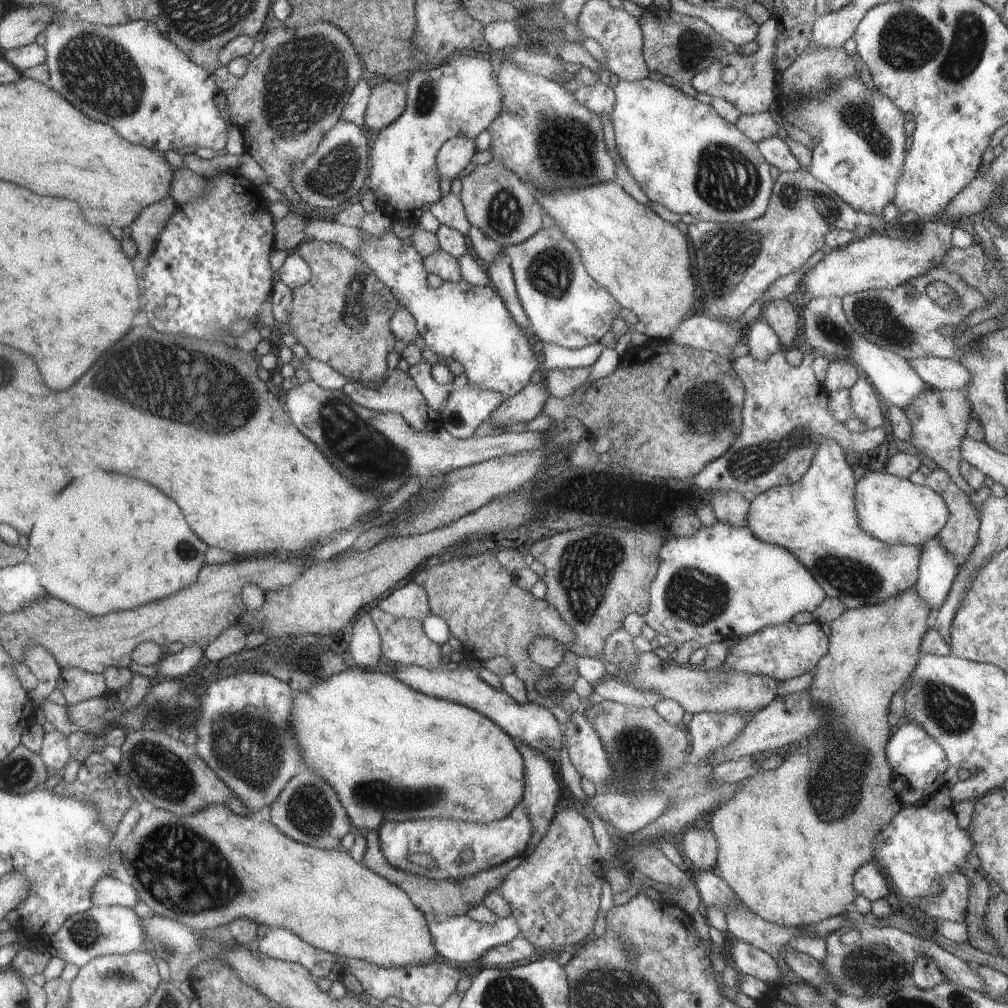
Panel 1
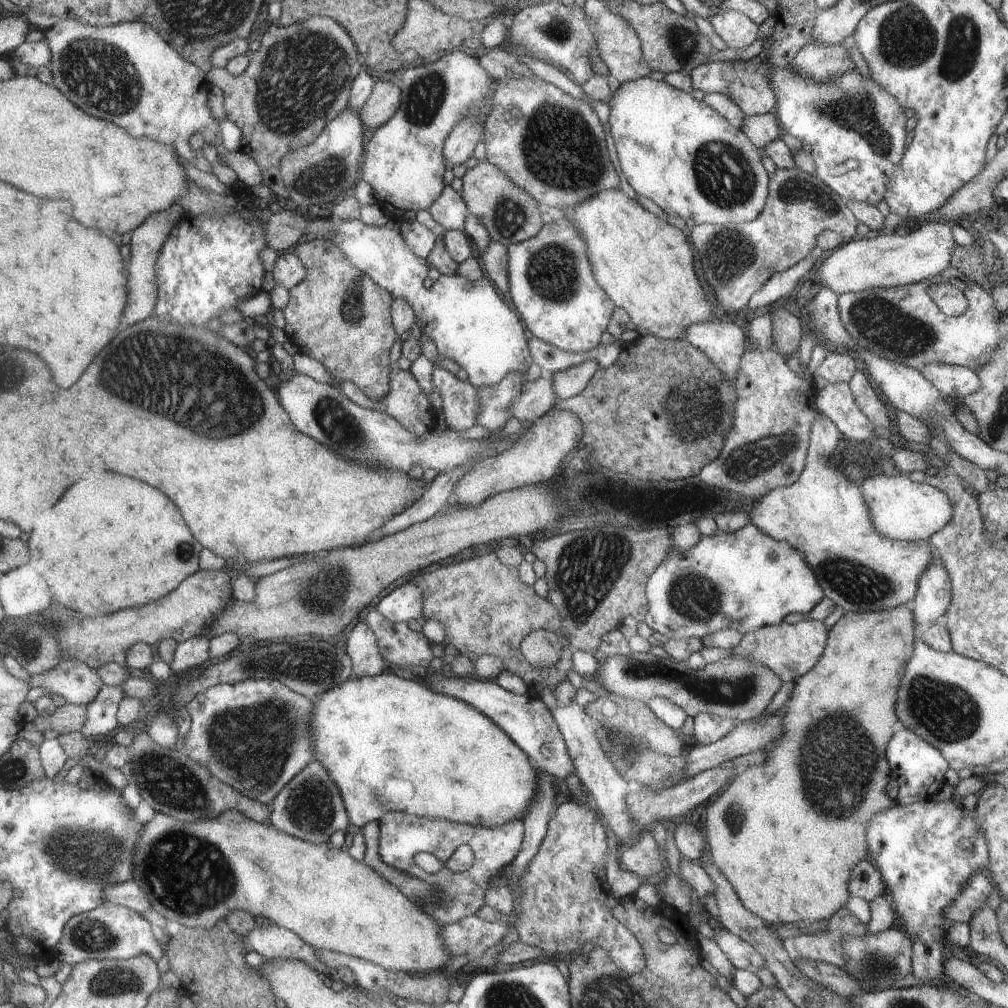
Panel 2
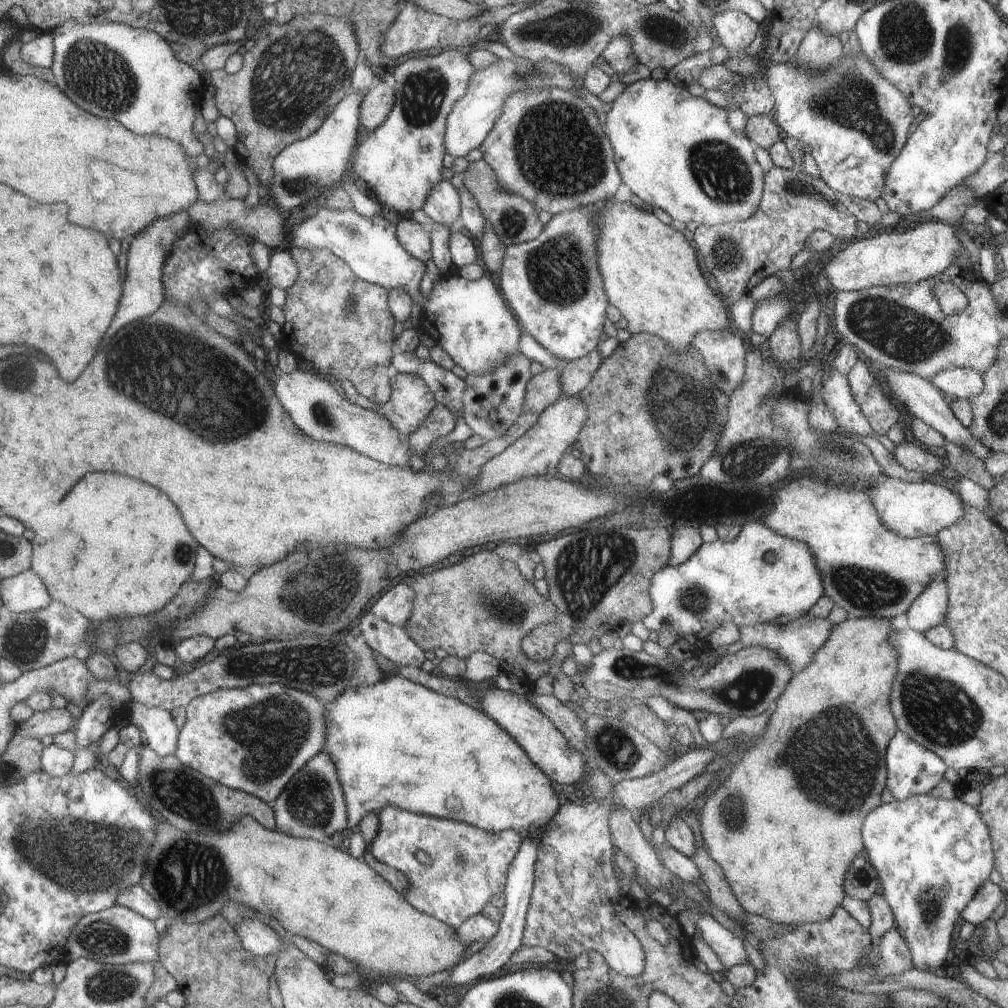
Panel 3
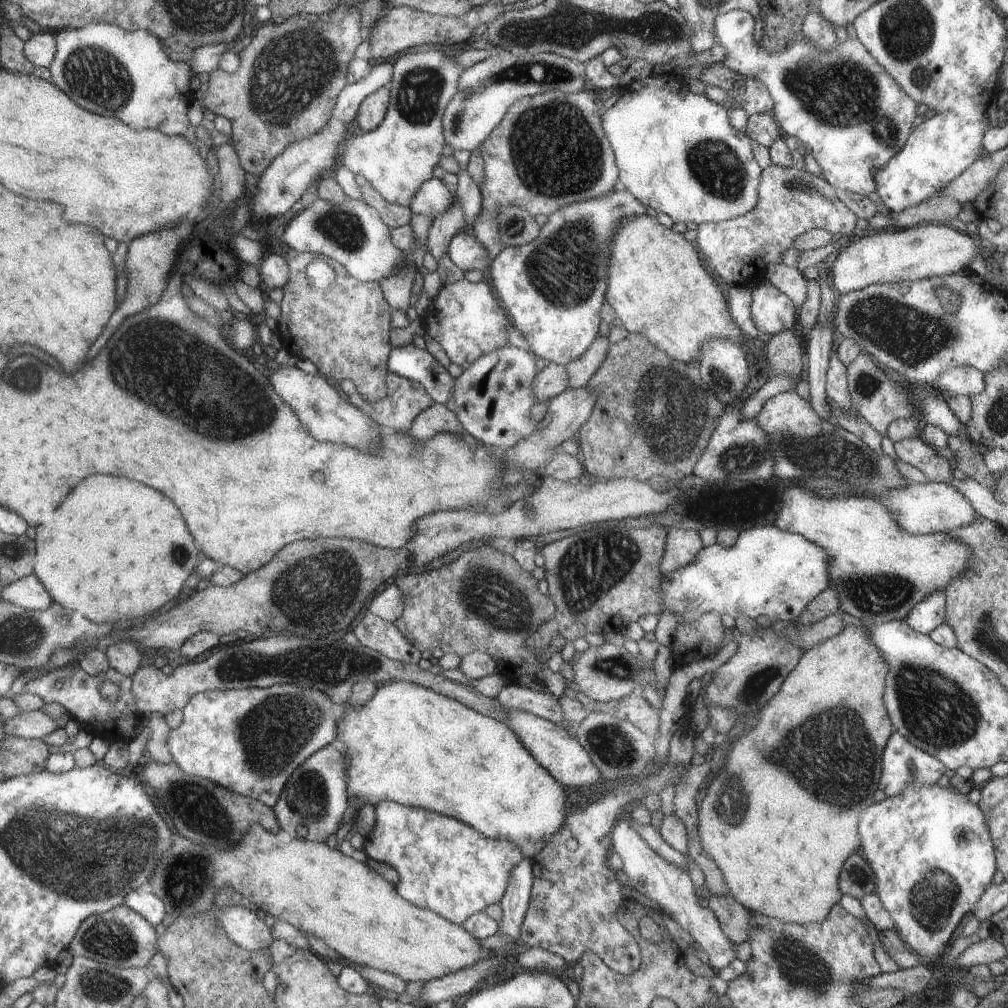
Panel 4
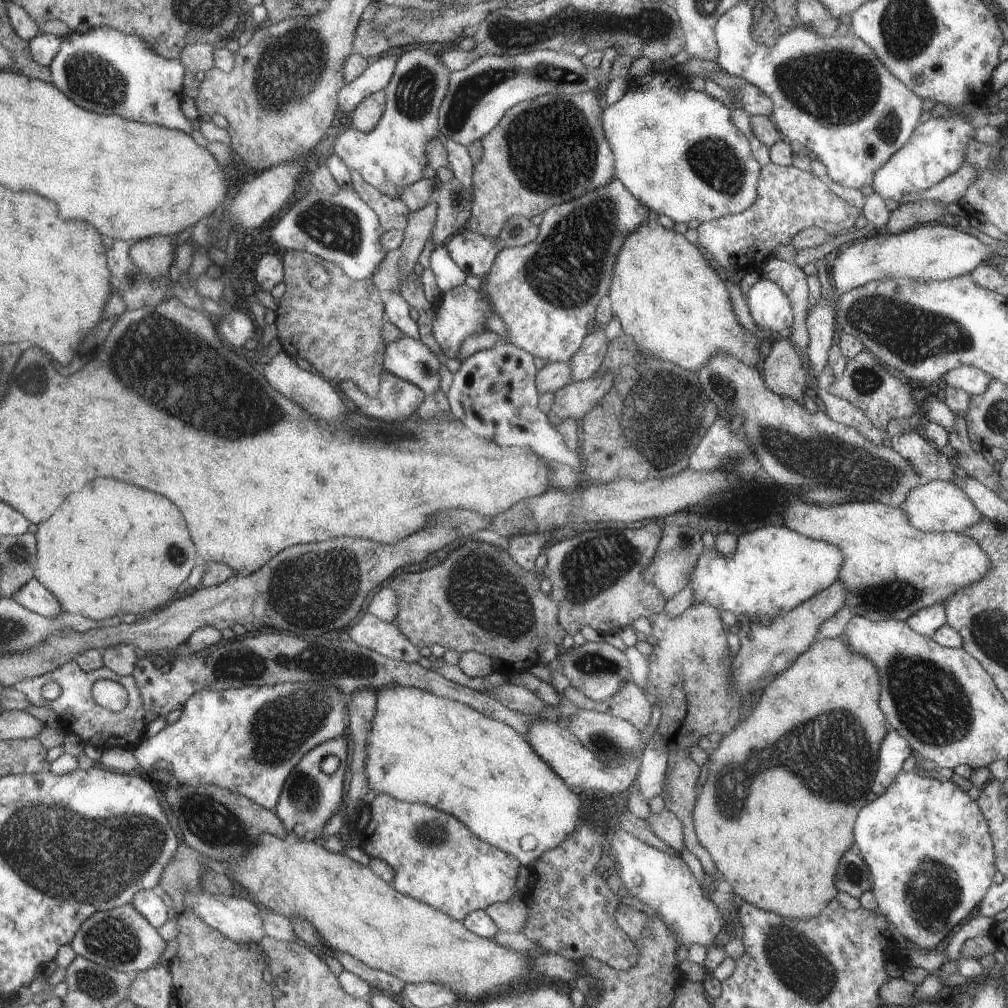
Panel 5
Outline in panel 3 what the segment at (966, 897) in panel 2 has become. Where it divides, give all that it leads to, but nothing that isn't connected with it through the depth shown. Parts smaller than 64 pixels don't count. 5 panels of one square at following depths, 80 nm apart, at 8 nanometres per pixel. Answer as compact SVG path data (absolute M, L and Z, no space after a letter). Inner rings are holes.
M990 880L986 881L966 904L965 909L959 916L960 921L969 922L976 927L982 921L990 918L990 914L1005 898L1005 892L999 885Z

